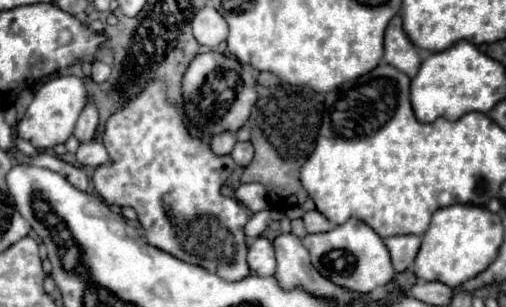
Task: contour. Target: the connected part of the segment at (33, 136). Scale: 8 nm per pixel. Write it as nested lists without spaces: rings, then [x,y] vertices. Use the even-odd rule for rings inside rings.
[[[76,76],[50,78],[36,90],[24,120],[18,124],[18,136],[32,142],[38,150],[50,150],[58,144],[64,144],[72,136],[76,120],[84,110],[86,102],[88,102],[88,92],[82,78]]]

